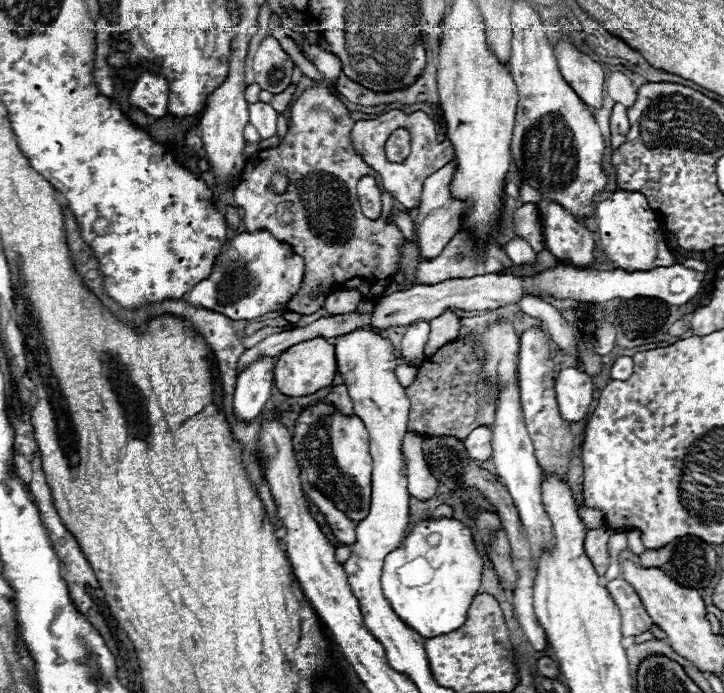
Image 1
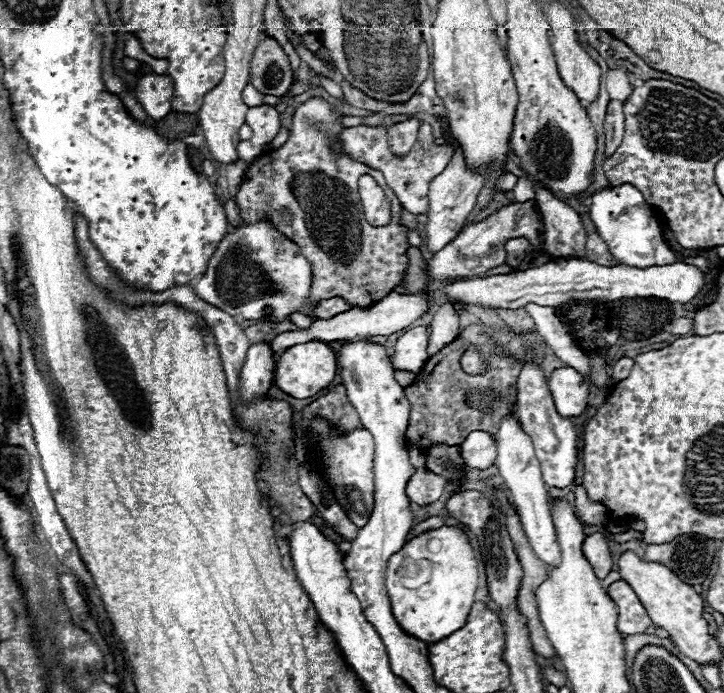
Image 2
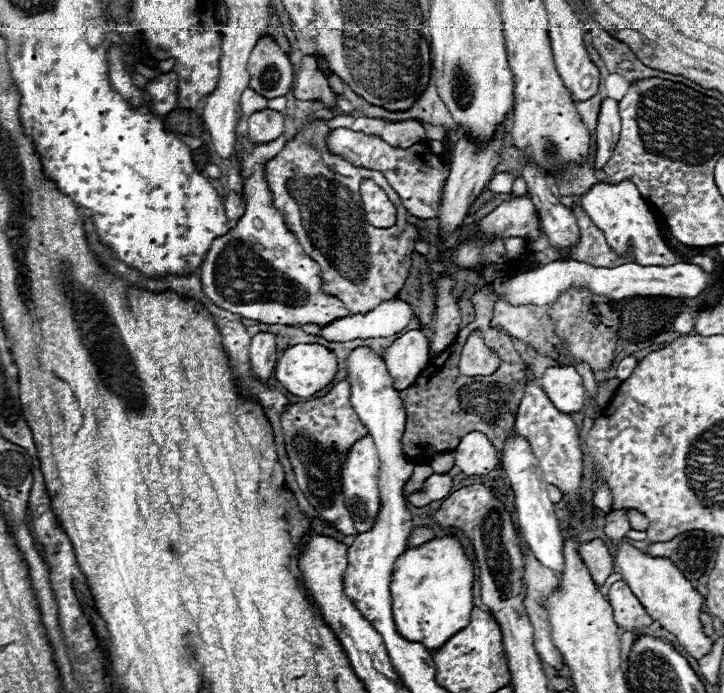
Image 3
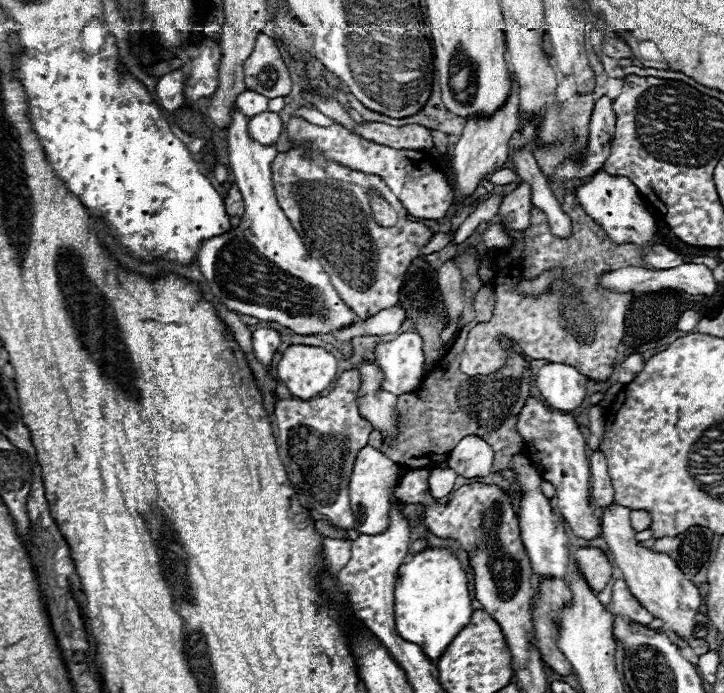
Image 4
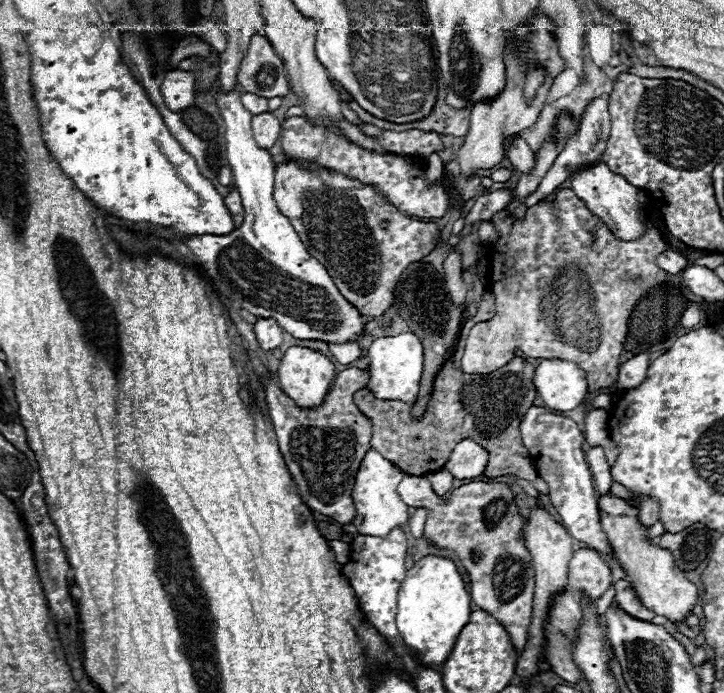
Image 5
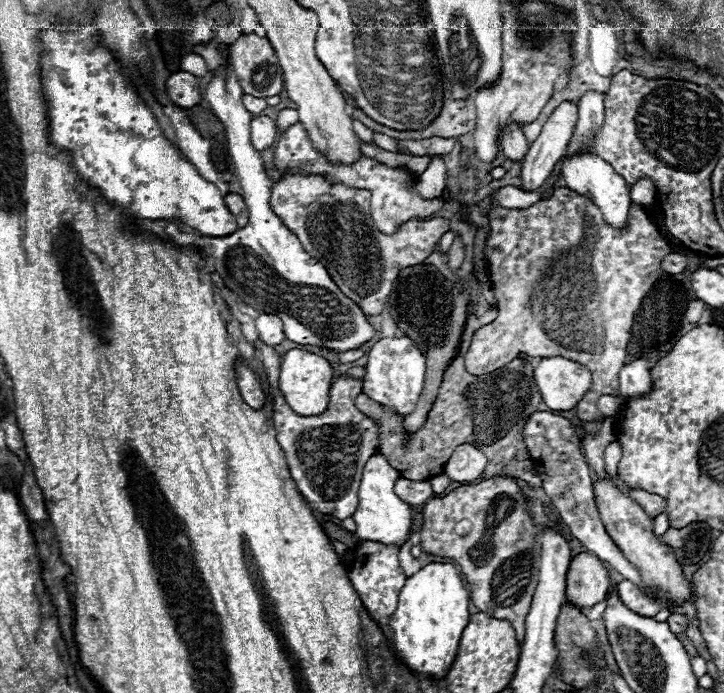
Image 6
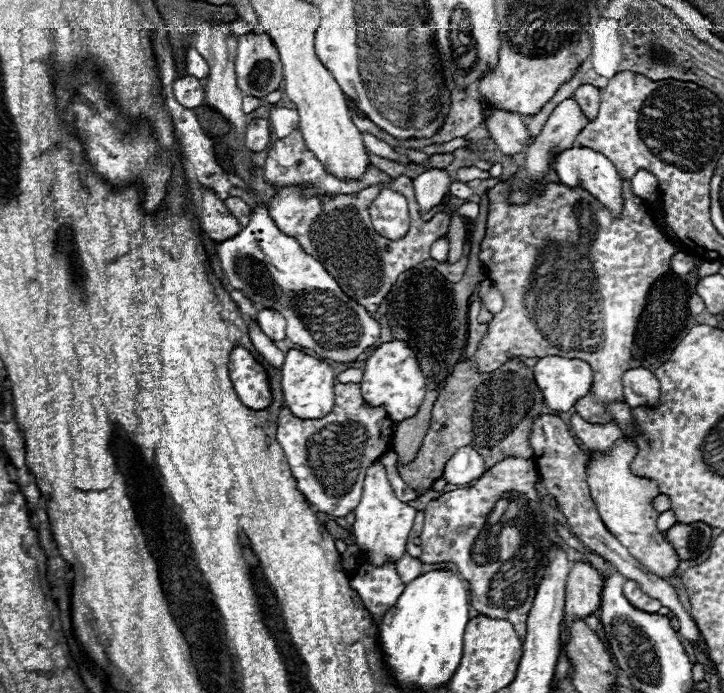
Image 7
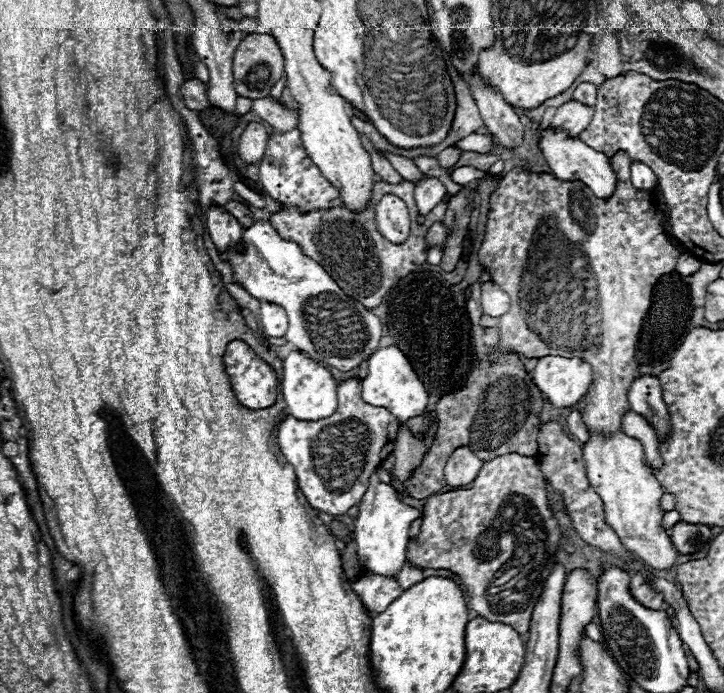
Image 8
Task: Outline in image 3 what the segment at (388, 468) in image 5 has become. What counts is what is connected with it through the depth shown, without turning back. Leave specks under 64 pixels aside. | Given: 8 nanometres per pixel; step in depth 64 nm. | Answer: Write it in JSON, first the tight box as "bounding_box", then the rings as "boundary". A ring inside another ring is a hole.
{"bounding_box":[342,436,382,532],"boundary":[[[372,436],[362,438],[360,442],[354,444],[354,448],[348,454],[348,460],[342,470],[342,490],[346,498],[346,506],[352,514],[354,526],[358,532],[368,532],[374,526],[374,520],[378,518],[382,500],[380,500],[380,490],[378,490],[378,474],[380,474],[380,458],[374,446]]]}

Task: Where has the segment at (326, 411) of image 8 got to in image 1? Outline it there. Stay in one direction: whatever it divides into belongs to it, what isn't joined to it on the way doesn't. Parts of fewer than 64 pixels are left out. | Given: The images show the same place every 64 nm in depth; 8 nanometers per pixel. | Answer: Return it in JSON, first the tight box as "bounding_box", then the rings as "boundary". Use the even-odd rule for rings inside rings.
{"bounding_box":[274,338,336,396],"boundary":[[[312,338],[306,342],[300,342],[286,352],[278,356],[278,362],[274,366],[274,380],[276,388],[286,396],[310,396],[326,386],[332,384],[336,376],[336,356],[334,346],[324,338]]]}

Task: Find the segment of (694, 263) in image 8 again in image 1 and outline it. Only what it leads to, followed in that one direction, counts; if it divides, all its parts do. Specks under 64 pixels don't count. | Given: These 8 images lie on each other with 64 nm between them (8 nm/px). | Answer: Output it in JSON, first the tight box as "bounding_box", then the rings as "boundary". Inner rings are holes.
{"bounding_box":[594,190,674,272],"boundary":[[[614,190],[608,198],[596,202],[594,218],[598,220],[600,246],[616,266],[634,272],[644,268],[658,268],[660,264],[674,264],[674,256],[666,244],[664,232],[660,230],[660,220],[648,206],[644,194]]]}

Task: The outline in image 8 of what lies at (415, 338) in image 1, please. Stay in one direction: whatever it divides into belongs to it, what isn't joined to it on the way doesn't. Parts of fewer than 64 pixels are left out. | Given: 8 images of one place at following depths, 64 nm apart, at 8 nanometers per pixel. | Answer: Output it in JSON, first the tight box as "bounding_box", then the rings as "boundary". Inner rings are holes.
{"bounding_box":[362,346,428,422],"boundary":[[[396,346],[380,348],[368,360],[368,376],[362,380],[362,398],[376,408],[386,408],[400,422],[404,422],[412,416],[420,416],[428,406],[428,394],[426,394],[424,384],[412,370],[408,358]]]}

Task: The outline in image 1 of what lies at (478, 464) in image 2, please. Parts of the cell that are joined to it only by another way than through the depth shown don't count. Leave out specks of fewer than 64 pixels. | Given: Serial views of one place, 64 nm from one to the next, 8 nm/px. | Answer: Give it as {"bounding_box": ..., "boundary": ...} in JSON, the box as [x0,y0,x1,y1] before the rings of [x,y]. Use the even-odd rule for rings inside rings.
{"bounding_box":[464,426,492,462],"boundary":[[[480,426],[470,432],[470,436],[464,440],[464,448],[468,458],[486,462],[492,458],[492,432],[486,426]]]}

